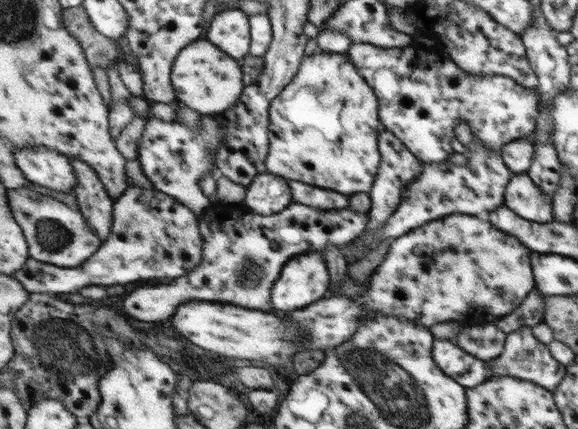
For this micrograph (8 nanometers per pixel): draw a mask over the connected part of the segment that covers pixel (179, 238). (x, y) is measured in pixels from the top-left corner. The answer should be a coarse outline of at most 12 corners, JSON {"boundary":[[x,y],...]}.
{"boundary":[[131,188],[77,268],[31,258],[30,293],[180,279],[203,260],[199,219]]}

